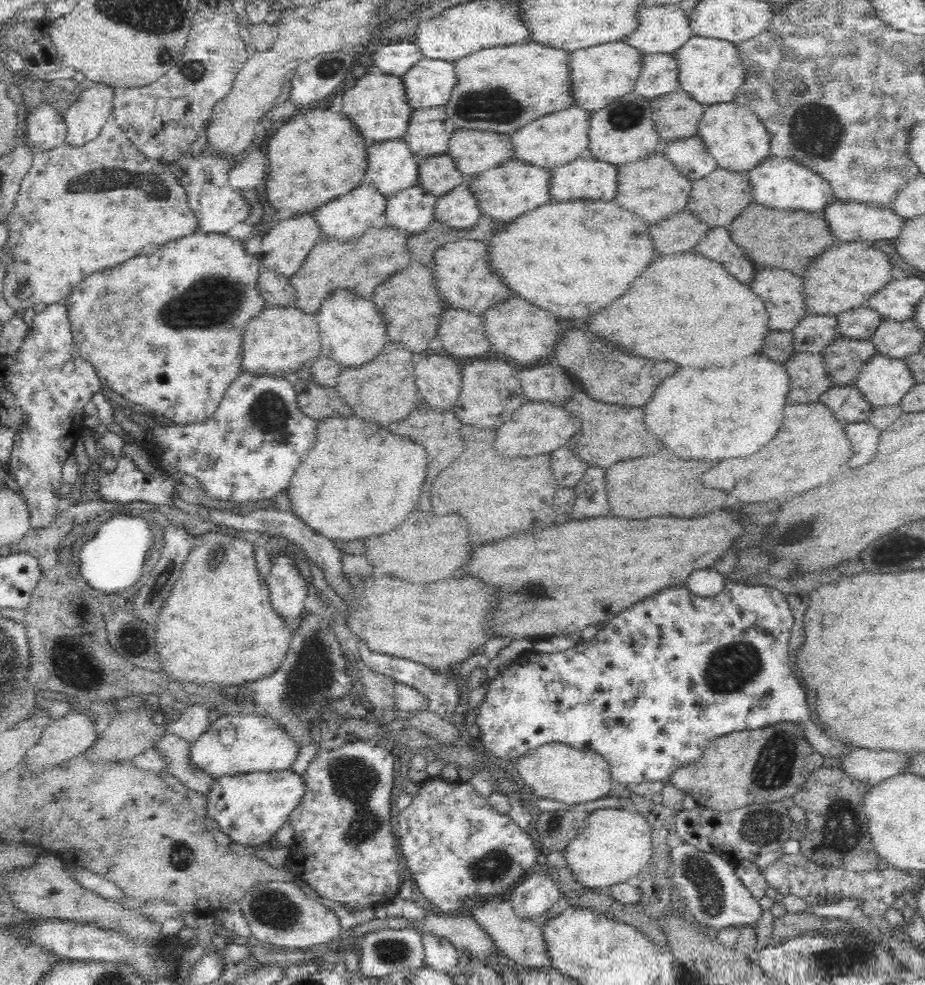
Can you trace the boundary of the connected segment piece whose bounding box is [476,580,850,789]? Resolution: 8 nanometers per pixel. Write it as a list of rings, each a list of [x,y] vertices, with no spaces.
[[[728,580],[723,592],[702,598],[690,593],[686,588],[666,588],[654,596],[644,598],[638,604],[632,604],[624,612],[613,616],[606,628],[590,640],[580,640],[575,647],[568,648],[564,652],[552,654],[540,654],[533,650],[523,652],[512,661],[509,667],[500,671],[488,682],[488,688],[484,700],[476,710],[476,724],[479,728],[479,736],[484,744],[485,752],[492,752],[497,760],[509,762],[521,754],[535,749],[548,742],[562,742],[578,750],[590,750],[597,752],[605,758],[611,770],[611,778],[619,784],[626,784],[630,788],[642,784],[642,782],[667,782],[673,772],[692,764],[698,760],[709,744],[720,736],[735,731],[750,731],[764,728],[777,722],[788,721],[801,727],[806,739],[814,745],[814,756],[820,761],[839,760],[842,756],[848,756],[850,746],[842,743],[837,738],[830,739],[820,727],[812,721],[806,694],[796,677],[792,667],[792,650],[789,649],[791,630],[795,624],[792,609],[786,601],[784,594],[776,588],[768,585],[754,583],[735,582]]]

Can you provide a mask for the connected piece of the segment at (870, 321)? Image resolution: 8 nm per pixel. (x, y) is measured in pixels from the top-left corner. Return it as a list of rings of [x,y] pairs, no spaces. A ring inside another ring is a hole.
[[[867,305],[839,312],[835,317],[837,318],[836,332],[838,337],[858,340],[868,339],[884,320],[882,316]]]

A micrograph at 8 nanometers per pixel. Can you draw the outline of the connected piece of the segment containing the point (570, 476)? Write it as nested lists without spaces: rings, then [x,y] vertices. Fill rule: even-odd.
[[[567,446],[560,447],[550,454],[550,469],[558,487],[574,489],[586,473],[586,464],[580,462]]]

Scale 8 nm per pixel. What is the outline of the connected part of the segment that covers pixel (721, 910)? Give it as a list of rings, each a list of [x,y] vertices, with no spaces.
[[[681,842],[670,852],[670,880],[676,885],[678,893],[674,895],[678,908],[688,907],[695,920],[702,927],[711,930],[736,925],[753,925],[762,918],[764,911],[758,900],[744,886],[744,883],[735,873],[735,865],[714,853],[698,850],[691,844]]]

